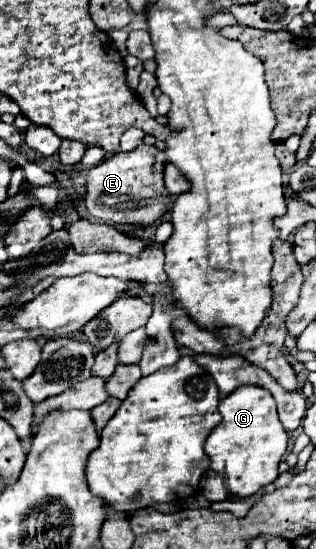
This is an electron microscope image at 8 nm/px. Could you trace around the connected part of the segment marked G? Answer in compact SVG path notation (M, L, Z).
M239 386L219 402L223 420L205 442L211 468L227 478L227 488L235 496L251 496L277 478L277 466L287 450L287 432L277 418L273 396L263 386Z

